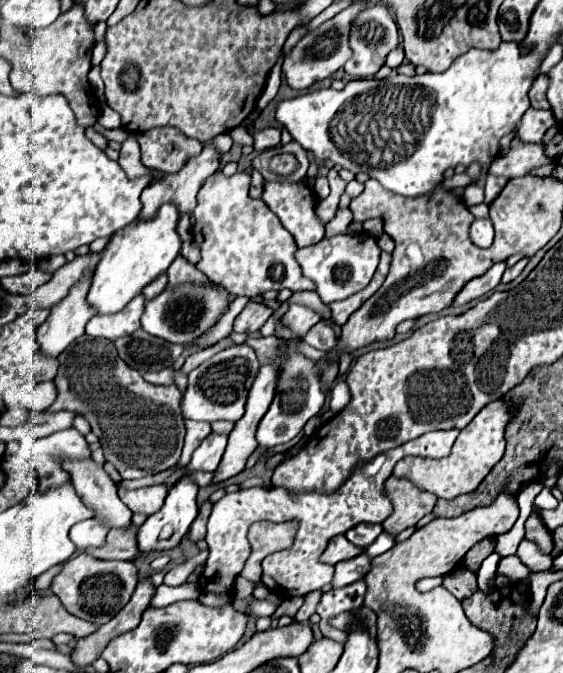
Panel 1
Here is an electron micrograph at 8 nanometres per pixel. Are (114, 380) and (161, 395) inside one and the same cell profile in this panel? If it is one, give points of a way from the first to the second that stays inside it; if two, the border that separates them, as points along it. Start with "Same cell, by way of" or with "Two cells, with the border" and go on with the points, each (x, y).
Same cell, by way of (123, 394)

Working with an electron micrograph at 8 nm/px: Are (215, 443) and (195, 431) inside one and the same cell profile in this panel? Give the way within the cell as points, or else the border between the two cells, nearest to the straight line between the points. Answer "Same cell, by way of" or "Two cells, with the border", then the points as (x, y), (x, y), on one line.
Two cells, with the border (184, 470), (190, 463), (196, 448), (201, 446), (203, 441), (212, 433)

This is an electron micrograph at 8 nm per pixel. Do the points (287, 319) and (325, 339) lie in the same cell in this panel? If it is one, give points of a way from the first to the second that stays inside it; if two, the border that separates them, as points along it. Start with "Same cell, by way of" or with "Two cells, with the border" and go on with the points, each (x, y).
Two cells, with the border (303, 339), (303, 337), (308, 333), (308, 330), (312, 326), (314, 326), (314, 324), (317, 324), (319, 321), (322, 320)

